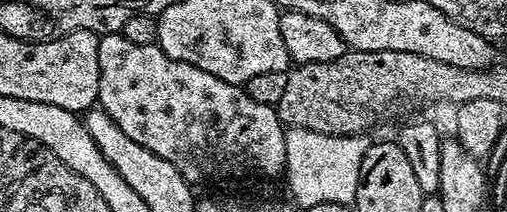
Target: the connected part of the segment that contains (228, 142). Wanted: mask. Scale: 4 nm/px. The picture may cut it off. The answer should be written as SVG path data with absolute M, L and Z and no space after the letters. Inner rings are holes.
M122 32L105 33L100 36L97 59L99 60L98 108L107 112L109 119L113 119L113 123L117 123L117 127L121 127L121 131L125 131L129 139L133 139L133 143L141 143L141 147L153 151L153 155L161 155L161 159L173 163L173 167L181 171L185 180L198 183L198 181L231 181L234 177L275 177L278 173L280 176L286 170L287 129L282 119L279 118L276 106L257 103L249 99L249 95L242 87L229 83L225 79L217 79L217 75L209 75L209 71L201 71L201 67L193 67L193 63L169 59L169 55L165 55L165 51L157 43L154 45L129 43L129 39L125 39Z

